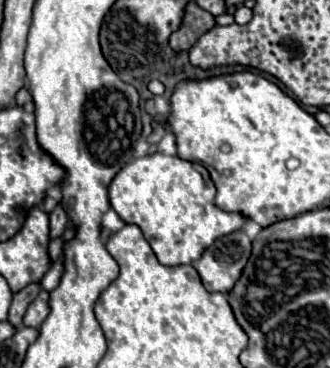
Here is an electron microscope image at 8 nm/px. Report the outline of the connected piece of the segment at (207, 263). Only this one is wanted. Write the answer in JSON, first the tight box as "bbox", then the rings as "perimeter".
{"bbox":[194,229,252,293],"perimeter":[[[238,229],[230,235],[224,235],[210,245],[198,261],[194,261],[194,269],[200,273],[206,291],[210,293],[230,293],[236,281],[242,275],[252,251],[252,241],[248,235]]]}

